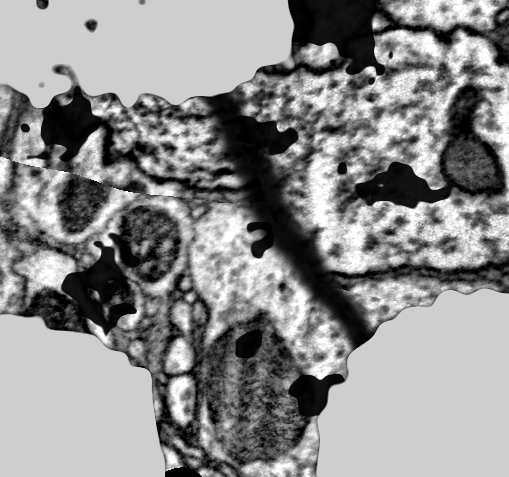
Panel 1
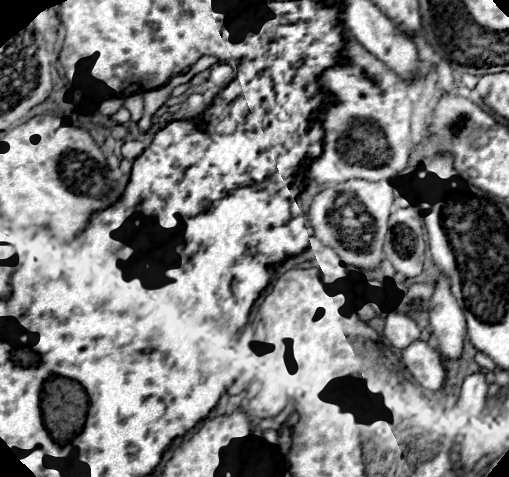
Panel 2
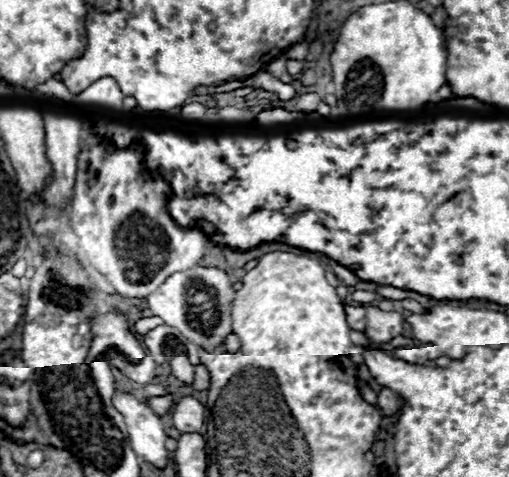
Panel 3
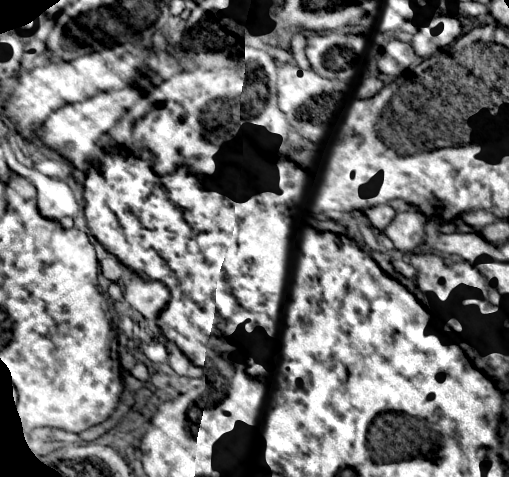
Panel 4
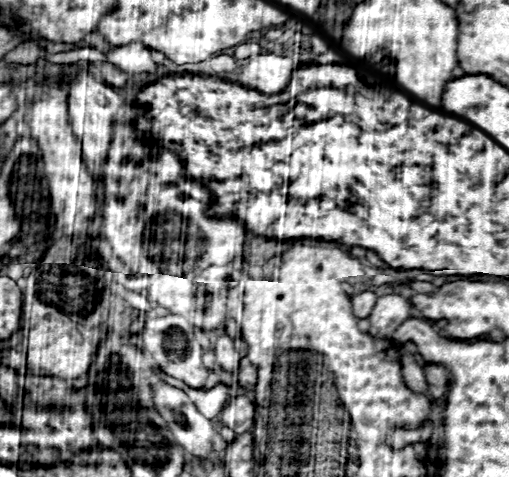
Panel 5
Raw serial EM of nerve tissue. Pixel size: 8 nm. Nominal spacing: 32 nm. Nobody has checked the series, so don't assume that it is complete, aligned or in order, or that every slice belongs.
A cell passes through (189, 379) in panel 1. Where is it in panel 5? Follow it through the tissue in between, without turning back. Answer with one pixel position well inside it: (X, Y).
(239, 464)

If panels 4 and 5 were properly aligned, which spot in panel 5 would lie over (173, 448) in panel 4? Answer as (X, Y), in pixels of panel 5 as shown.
(381, 25)

